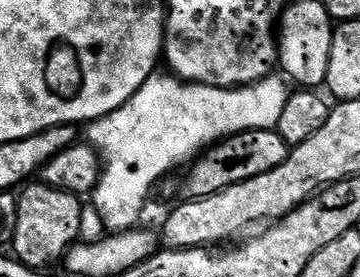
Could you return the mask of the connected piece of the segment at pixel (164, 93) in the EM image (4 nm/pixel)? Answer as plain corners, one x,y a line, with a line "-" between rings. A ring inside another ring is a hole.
157,71
150,79
146,79
146,83
142,83
142,87
138,87
136,94
121,109
91,122
87,126
86,141
99,155
102,168
96,188
90,194
90,200
100,216
101,223
108,228
105,230
113,234
126,233
137,228
143,222
140,220
144,217
144,208
148,205
148,196
151,195
152,188
171,169
184,164
187,166
209,147
226,137
234,137
238,133
253,133
256,129
275,129
278,118
282,116
282,110
286,108
286,99
290,92
289,82
283,76
279,76
264,77
261,81
255,81
253,85
243,85
241,89
223,89
209,85
194,85
180,80
171,72

